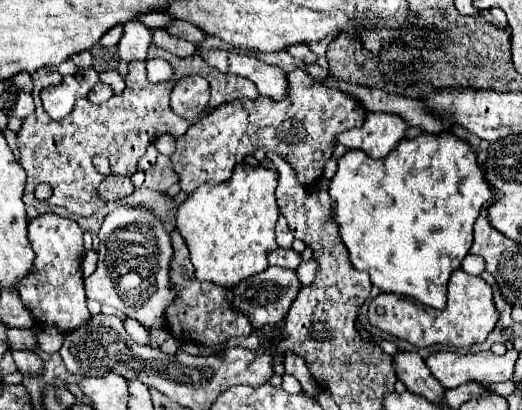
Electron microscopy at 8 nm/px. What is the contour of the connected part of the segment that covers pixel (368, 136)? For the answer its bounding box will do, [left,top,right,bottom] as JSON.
[337,114,407,158]

